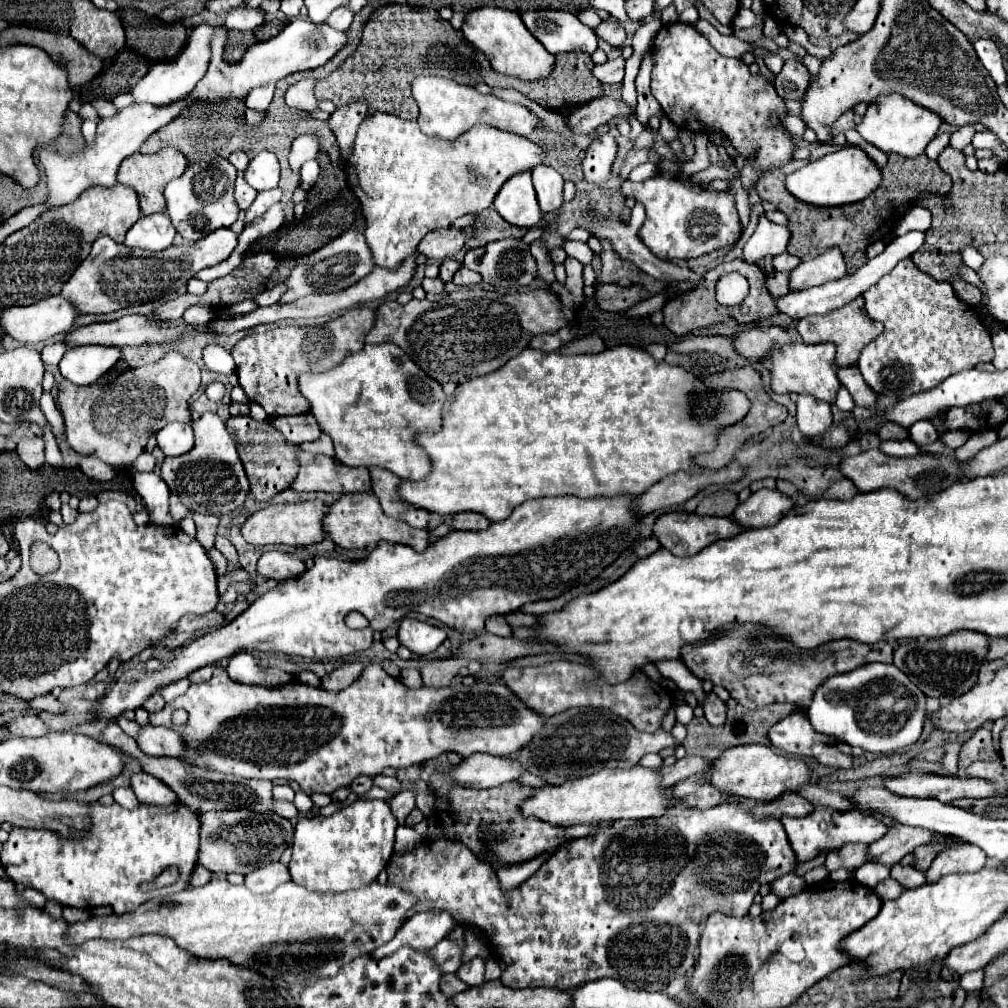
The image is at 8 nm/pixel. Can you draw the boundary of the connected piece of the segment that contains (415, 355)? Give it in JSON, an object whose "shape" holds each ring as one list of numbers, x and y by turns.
{"shape":[[539,288,539,290,515,292,515,294,497,294,497,292,485,292,485,290,457,290,435,302,427,298,425,300,413,298,405,306,401,306,399,302,381,304,375,314,375,326,371,328,365,340,367,344,393,342,399,348,403,348,405,354,439,384,445,384,445,382,461,384,465,380,485,376,501,368,509,358,517,356,533,336,557,332,559,328,563,328,561,300,551,290]]}

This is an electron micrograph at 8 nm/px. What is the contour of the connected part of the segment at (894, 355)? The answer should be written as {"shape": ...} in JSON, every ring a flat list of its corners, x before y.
{"shape":[[911,258,901,260,865,294,865,310,873,320,885,324,879,338,867,344,859,356,857,368,865,382,893,400,931,390,945,378,975,368,979,362,991,362,991,334,975,316,975,310,961,302,949,282,937,282,917,270]]}

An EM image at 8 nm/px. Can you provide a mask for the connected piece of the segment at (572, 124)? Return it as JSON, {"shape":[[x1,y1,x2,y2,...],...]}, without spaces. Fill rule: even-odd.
{"shape":[[595,98,571,112,571,116,567,118,567,128,579,134,589,134,619,114,631,116,635,112,625,102,615,102,611,98]]}

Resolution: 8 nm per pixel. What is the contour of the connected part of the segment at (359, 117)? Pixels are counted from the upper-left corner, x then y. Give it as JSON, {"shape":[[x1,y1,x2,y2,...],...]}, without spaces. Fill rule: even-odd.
{"shape":[[353,102,345,108,335,110,327,120,329,128,337,136,337,144,339,144,339,150,341,150,343,158,349,158,349,154,353,152,355,134,357,134,359,124,365,118,365,112,367,112,367,108,365,108,363,102]]}

